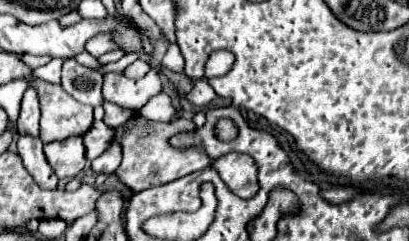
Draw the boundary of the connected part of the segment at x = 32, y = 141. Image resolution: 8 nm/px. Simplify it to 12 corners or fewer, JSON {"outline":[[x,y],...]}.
{"outline":[[19,133],[17,151],[39,187],[59,179],[43,155],[39,137]]}

